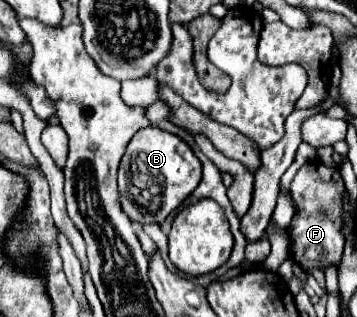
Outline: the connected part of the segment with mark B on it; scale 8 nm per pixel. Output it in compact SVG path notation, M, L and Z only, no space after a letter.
M149 126L127 146L127 152L119 166L119 192L121 206L133 222L161 224L169 212L173 212L201 182L201 162L193 154L187 142L179 136L165 132L157 126Z

